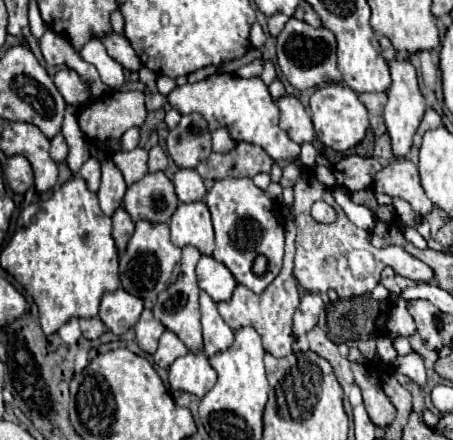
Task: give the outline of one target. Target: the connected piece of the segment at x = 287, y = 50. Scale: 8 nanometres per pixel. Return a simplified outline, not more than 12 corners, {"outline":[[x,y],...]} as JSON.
{"outline":[[290,17],[278,65],[296,89],[342,79],[336,37]]}

